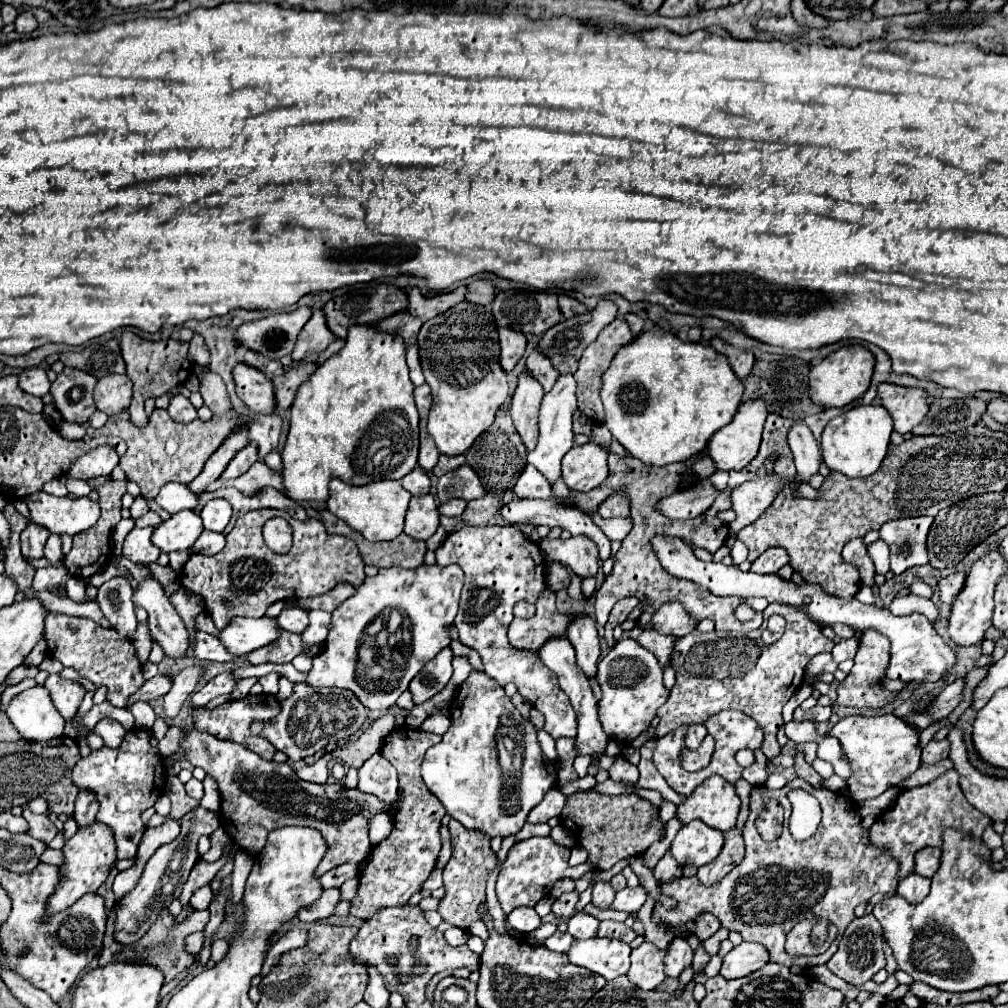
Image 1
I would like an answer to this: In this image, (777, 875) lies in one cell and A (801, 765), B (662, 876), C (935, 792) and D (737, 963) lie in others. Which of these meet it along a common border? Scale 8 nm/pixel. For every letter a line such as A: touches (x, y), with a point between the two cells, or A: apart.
A: touches (809, 783)
B: touches (672, 881)
C: touches (885, 851)
D: touches (761, 945)

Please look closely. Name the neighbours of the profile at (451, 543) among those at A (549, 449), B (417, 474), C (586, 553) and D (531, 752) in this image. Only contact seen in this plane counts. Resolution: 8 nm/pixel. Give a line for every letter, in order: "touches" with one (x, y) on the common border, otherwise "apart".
A: apart
B: apart
C: touches (541, 552)
D: touches (493, 678)

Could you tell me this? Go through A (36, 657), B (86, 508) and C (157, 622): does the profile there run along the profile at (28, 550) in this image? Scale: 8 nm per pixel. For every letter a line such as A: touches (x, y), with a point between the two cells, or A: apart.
A: apart
B: touches (40, 526)
C: apart

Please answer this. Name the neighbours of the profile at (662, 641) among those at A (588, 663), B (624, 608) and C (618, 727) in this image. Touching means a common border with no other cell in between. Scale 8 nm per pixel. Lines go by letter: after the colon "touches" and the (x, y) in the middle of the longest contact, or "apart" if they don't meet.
A: apart
B: apart
C: touches (651, 651)

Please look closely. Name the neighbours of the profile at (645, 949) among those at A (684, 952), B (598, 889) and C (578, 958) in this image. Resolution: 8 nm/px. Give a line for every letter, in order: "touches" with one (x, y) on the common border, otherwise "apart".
A: touches (664, 964)
B: apart
C: touches (630, 961)

